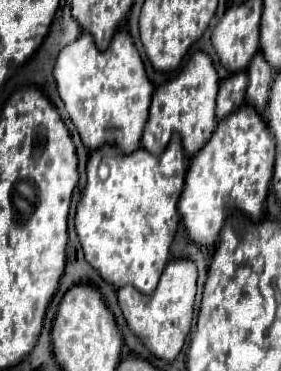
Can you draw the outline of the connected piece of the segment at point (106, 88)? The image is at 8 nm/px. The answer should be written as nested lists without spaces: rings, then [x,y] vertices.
[[[117,31],[105,51],[97,49],[89,33],[81,33],[79,39],[61,49],[53,75],[69,119],[77,127],[87,149],[93,151],[105,145],[105,141],[121,145],[125,153],[139,149],[139,141],[147,123],[153,85],[147,79],[145,65],[129,31]]]

